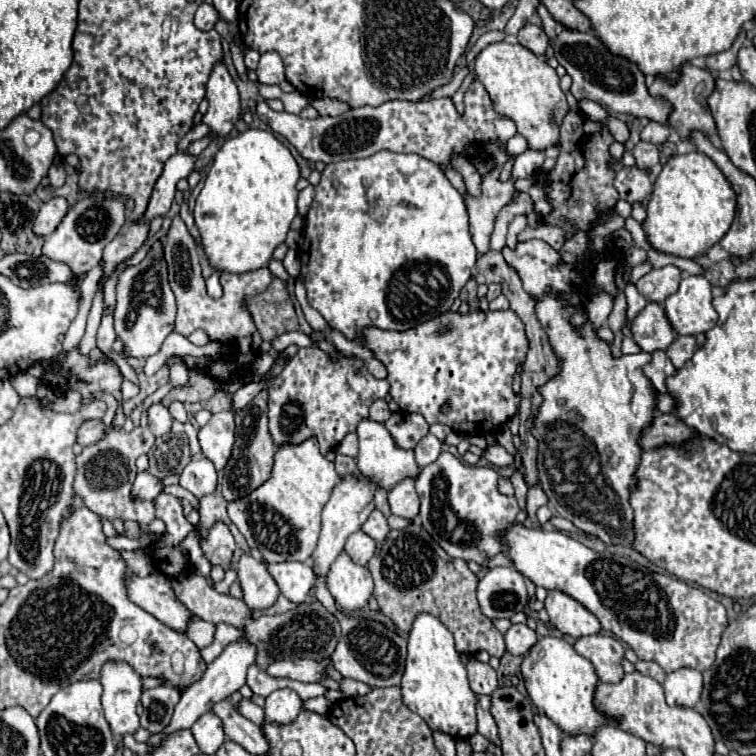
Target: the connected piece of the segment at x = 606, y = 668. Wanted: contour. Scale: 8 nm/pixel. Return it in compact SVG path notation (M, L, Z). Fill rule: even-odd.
M599 632L593 636L581 636L575 642L575 650L595 666L601 682L621 680L623 676L621 658L625 650L615 636L605 632Z

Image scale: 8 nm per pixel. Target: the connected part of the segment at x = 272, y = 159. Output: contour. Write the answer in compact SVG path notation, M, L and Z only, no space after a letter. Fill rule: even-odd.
M249 128L233 138L227 138L225 144L213 158L211 170L207 174L205 186L197 196L197 204L193 210L195 224L199 228L205 254L213 268L223 272L251 272L269 264L273 250L285 242L289 226L297 216L297 182L299 182L299 166L289 152L271 132Z

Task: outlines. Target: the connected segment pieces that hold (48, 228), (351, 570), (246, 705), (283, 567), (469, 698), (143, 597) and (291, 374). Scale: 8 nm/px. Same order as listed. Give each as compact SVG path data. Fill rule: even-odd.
M51 198L49 202L43 202L33 224L33 234L39 238L49 236L59 226L67 210L69 210L69 204L65 198Z
M341 552L331 564L327 586L337 604L347 612L367 606L373 594L373 580L367 566L355 564L347 552Z
M243 698L243 700L237 704L237 710L239 710L247 720L255 722L257 726L261 726L261 724L263 724L263 720L265 720L263 708L259 708L257 704L253 704L251 700L245 700L245 698Z
M281 562L267 564L269 574L275 578L281 594L293 604L305 602L309 590L315 586L315 572L303 562Z
M421 612L409 630L409 654L407 654L405 672L401 678L401 690L403 690L403 704L411 712L417 712L429 724L431 730L441 730L453 736L455 740L459 738L465 740L477 732L477 718L473 712L473 704L477 704L477 700L473 700L475 692L469 688L465 664L461 662L461 654L455 650L451 630L433 614Z
M151 574L147 578L125 576L127 596L133 604L153 614L165 626L185 632L191 612L175 598L175 592L169 584L169 578L163 574Z
M309 346L301 348L297 356L283 366L283 372L273 378L267 390L269 390L269 432L275 444L299 444L315 436L319 440L321 452L327 454L343 440L347 432L355 432L357 424L363 418L367 418L369 406L377 398L385 398L389 394L389 382L375 378L367 370L365 362L355 356L345 356L343 352L337 352L337 358L331 358L319 346Z

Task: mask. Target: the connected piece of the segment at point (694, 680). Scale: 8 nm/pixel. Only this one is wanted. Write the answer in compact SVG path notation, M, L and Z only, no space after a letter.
M679 668L667 674L663 682L663 690L669 706L693 708L701 696L701 688L703 688L703 676L699 670L693 668Z

